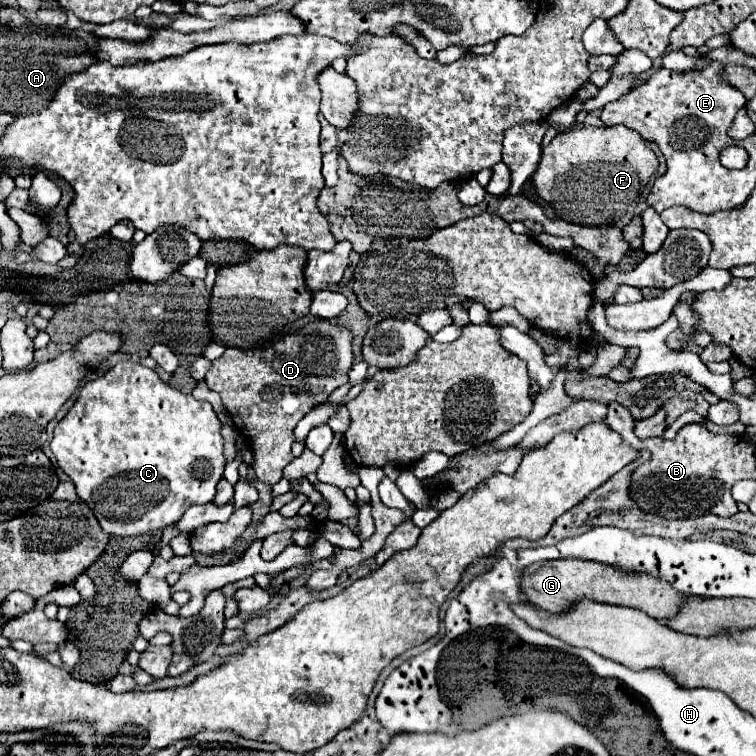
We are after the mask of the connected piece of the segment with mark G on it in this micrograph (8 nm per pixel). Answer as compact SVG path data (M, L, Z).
M560 558L528 566L522 574L522 592L534 606L540 606L552 614L562 614L580 600L592 600L616 606L632 606L658 620L670 620L670 616L676 616L682 604L690 598L688 594L672 588L672 584L664 578L644 572L626 572L608 564L584 562L576 558Z

